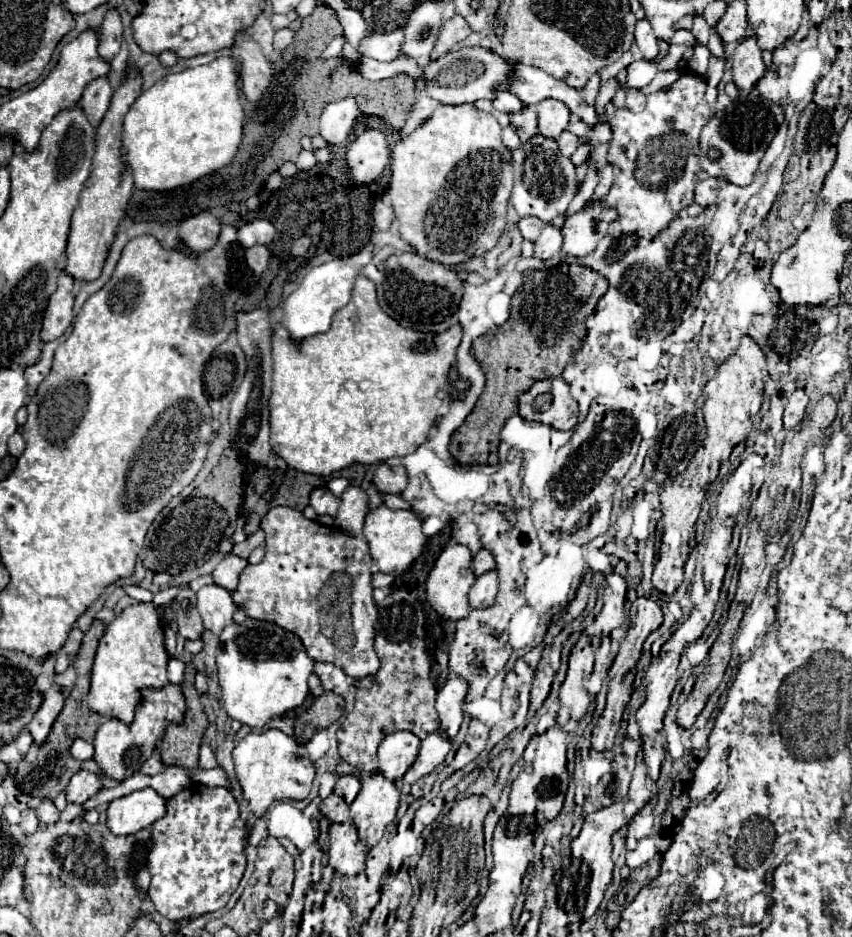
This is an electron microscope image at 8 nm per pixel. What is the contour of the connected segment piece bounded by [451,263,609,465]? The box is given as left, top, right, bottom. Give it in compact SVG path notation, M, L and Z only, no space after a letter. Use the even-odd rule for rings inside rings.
M561 263L549 269L525 271L521 291L517 289L511 299L511 317L505 327L499 327L495 333L479 337L473 343L473 355L481 361L487 383L477 409L473 409L451 439L451 455L461 465L497 465L497 449L501 443L499 433L505 421L517 413L517 397L535 381L555 379L563 373L565 365L573 361L573 355L583 343L587 333L585 319L595 311L597 301L607 289L609 281L583 265Z

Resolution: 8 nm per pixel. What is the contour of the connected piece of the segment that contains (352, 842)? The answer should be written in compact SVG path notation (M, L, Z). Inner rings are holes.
M333 823L329 829L329 863L341 875L357 875L365 871L369 847L359 841L353 823Z

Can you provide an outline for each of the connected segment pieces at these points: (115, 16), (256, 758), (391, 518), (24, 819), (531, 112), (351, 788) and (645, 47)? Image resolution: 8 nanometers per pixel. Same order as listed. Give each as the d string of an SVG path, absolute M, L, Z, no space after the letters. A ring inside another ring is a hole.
M109 9L103 17L101 23L101 45L99 45L99 53L105 61L111 61L121 47L121 35L123 35L123 25L121 25L121 15L117 9Z
M267 729L263 733L245 735L233 749L235 773L243 787L243 797L249 801L249 809L255 817L265 815L269 805L279 799L305 799L311 791L315 777L315 763L309 757L305 745L279 729Z
M379 505L369 511L363 535L371 549L371 559L381 573L401 573L405 571L425 549L427 537L421 531L421 521L409 509L389 509Z
M27 809L25 813L21 813L21 823L19 825L25 833L33 833L33 829L37 829L37 825L39 825L35 809Z
M533 105L531 107L523 107L517 113L511 113L509 119L511 119L511 127L519 133L523 143L527 139L531 139L533 135L537 135L537 111L535 111Z
M341 775L341 777L337 779L333 791L335 791L337 795L341 795L347 803L353 803L353 799L355 799L357 793L359 793L359 789L361 789L361 779L359 779L359 777L355 777L355 775Z
M641 19L637 23L637 29L635 29L635 41L643 53L643 59L647 61L653 61L657 55L659 55L659 45L657 45L657 39L653 35L653 29L649 25L647 19Z

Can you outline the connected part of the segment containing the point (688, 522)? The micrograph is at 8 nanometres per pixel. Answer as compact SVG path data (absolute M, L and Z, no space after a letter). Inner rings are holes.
M743 337L735 355L719 365L715 377L703 389L703 413L707 423L707 437L703 441L703 449L695 453L695 457L681 475L671 481L665 481L661 489L663 536L653 569L653 585L665 595L673 595L683 581L683 565L689 557L689 551L696 545L695 524L701 511L701 503L705 499L705 487L717 477L719 465L729 459L733 447L745 441L753 429L753 419L759 413L763 401L763 365L765 355L759 345L751 337Z

